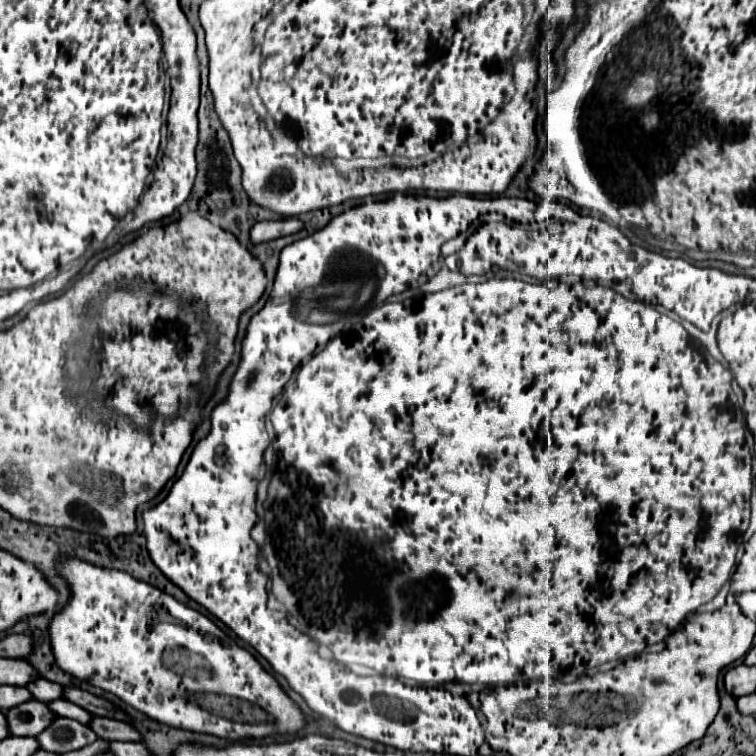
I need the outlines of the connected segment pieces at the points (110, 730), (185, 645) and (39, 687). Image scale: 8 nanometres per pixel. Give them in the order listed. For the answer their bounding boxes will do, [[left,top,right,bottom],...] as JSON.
[[90,716,140,742],[48,554,304,740],[26,678,62,702]]

